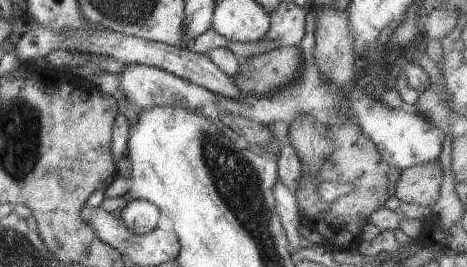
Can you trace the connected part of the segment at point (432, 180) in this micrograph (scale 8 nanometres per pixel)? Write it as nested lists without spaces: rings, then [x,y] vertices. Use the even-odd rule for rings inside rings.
[[[440,162],[416,164],[401,171],[395,194],[401,202],[432,208],[437,204],[443,182],[443,166]]]

